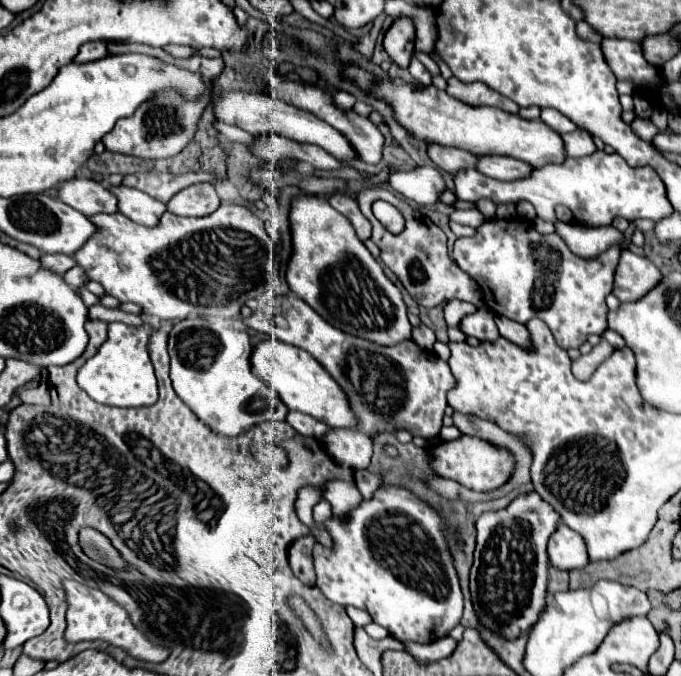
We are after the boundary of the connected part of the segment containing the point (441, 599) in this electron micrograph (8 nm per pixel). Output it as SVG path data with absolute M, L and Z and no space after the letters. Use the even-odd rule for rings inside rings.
M379 488L371 500L361 502L345 518L329 518L327 532L333 536L335 548L327 550L321 544L313 548L317 588L341 606L355 606L371 614L373 622L381 624L401 642L427 642L431 636L445 638L461 620L463 594L457 572L445 540L445 526L439 514L423 500L415 498L405 488Z

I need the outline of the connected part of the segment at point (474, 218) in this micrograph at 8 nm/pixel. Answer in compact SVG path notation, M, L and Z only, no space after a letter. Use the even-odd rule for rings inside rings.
M471 208L471 210L455 210L451 216L449 216L453 222L459 222L459 224L467 224L467 226L473 226L473 228L479 228L479 224L485 222L485 216Z

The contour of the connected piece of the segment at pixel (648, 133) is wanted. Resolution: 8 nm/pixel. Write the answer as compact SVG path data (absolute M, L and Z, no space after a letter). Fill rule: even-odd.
M635 116L635 120L631 122L631 128L641 140L647 140L647 142L651 142L653 136L661 133L649 118L639 118L639 116Z

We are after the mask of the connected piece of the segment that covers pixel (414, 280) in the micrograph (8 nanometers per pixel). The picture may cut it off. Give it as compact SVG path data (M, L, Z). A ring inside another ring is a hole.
M365 188L361 190L361 194L357 196L357 202L361 206L361 212L369 218L369 222L373 224L373 236L371 240L379 246L381 250L381 260L387 268L391 268L397 278L401 280L401 284L405 286L405 290L413 296L413 300L417 300L417 304L425 306L425 308L433 308L439 306L447 300L459 298L459 300L467 300L475 306L483 304L481 300L481 290L475 284L475 280L471 280L471 276L467 276L457 264L455 260L449 256L447 250L447 238L443 234L443 230L439 226L435 226L429 218L421 216L417 210L413 210L405 200L401 200L399 196L391 194L389 190L381 190L381 188ZM375 200L385 200L391 202L403 216L405 216L405 230L401 234L391 234L371 212L371 204Z

